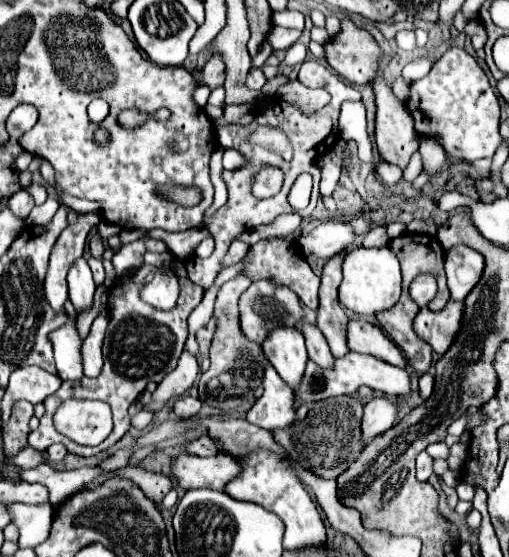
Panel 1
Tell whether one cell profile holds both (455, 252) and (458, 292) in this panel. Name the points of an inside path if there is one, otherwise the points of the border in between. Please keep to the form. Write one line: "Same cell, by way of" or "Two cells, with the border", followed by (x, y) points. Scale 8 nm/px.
Same cell, by way of (452, 276)

